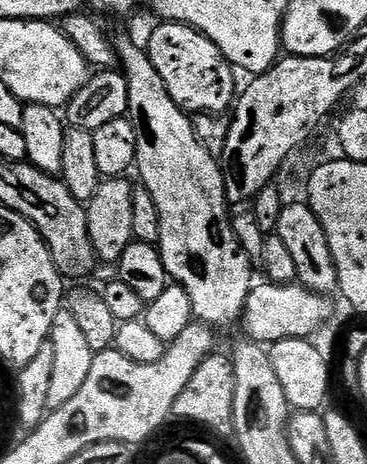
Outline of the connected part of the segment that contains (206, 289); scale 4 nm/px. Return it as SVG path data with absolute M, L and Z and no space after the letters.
M127 32L114 33L115 52L119 55L118 67L129 86L129 106L127 116L137 130L137 158L135 168L141 179L142 187L153 194L153 202L157 206L157 215L161 218L161 238L157 245L161 254L161 262L165 262L168 277L179 284L189 294L189 302L193 302L193 317L196 321L211 325L212 329L227 328L230 324L238 325L243 315L243 307L253 287L251 271L253 265L247 259L235 231L231 225L233 219L226 198L225 182L220 168L220 161L201 146L195 137L191 125L192 117L169 98L169 90L165 90L165 82L161 82L161 74L157 74L157 66L149 62L146 47L131 41Z

